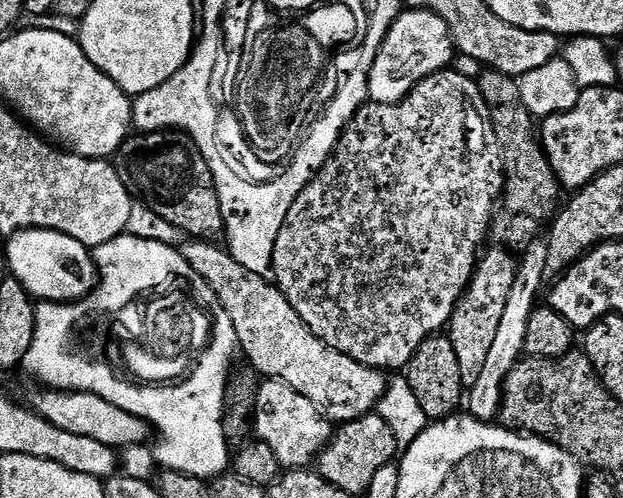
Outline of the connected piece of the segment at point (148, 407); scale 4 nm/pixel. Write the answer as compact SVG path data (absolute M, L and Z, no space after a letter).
M196 276L193 281L199 298L211 306L219 326L215 326L215 343L211 350L207 350L207 358L203 358L203 364L190 381L178 385L178 390L134 389L111 378L111 374L103 367L83 362L82 358L71 358L71 350L67 350L67 330L71 330L71 318L75 318L75 310L67 310L67 302L39 302L36 305L33 345L29 347L22 367L46 389L67 393L88 391L101 396L101 400L109 400L109 404L117 404L117 408L137 416L148 427L155 429L156 426L159 429L159 443L154 443L153 449L160 467L179 470L182 474L192 474L204 480L214 480L226 475L229 470L229 451L223 435L223 401L227 378L236 365L235 357L238 359L241 351L237 328L233 328L233 316L225 312L201 276Z

